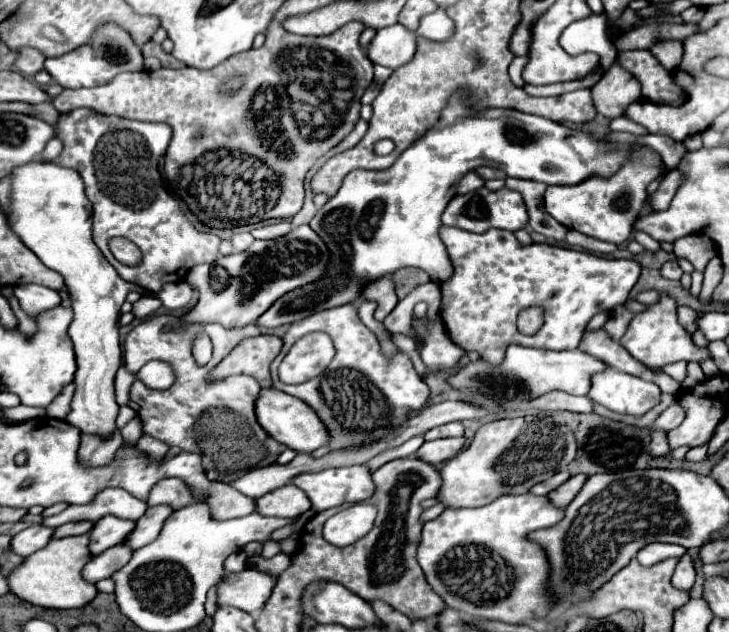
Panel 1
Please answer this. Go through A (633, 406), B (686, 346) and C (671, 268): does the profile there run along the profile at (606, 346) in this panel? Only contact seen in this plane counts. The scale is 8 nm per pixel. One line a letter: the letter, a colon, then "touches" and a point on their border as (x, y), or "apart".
A: touches (628, 373)
B: touches (634, 357)
C: apart

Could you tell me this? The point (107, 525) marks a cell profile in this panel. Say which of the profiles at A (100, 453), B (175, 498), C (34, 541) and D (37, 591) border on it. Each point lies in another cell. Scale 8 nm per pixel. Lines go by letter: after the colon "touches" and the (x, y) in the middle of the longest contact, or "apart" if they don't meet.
A: apart
B: apart
C: apart
D: touches (88, 544)

